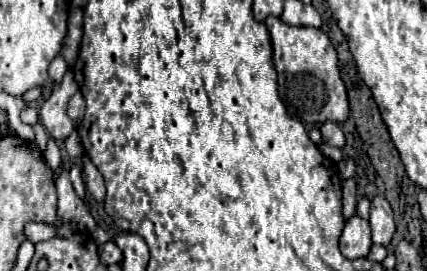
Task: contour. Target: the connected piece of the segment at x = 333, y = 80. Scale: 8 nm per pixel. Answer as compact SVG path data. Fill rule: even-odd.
M267 17L265 25L269 29L271 45L273 45L273 65L277 71L279 97L287 107L289 115L313 125L335 121L341 123L349 115L345 85L339 77L337 53L329 41L329 37L313 27L291 27L285 25L279 17ZM325 107L325 117L323 117Z

